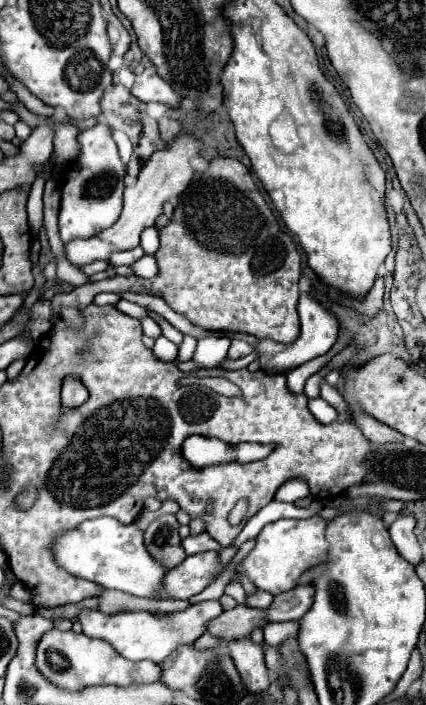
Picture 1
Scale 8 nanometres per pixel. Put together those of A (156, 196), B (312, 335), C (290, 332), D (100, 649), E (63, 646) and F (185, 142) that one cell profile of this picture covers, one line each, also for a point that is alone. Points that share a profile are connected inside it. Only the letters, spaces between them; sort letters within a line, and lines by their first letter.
A F
B
C
D E

